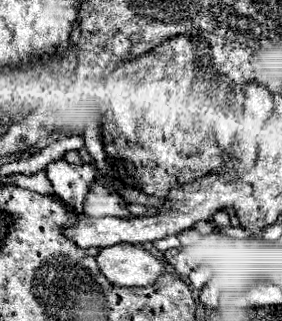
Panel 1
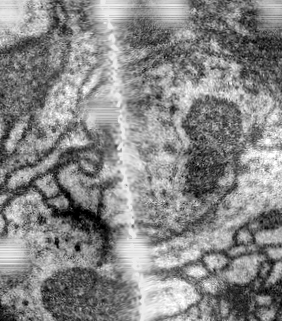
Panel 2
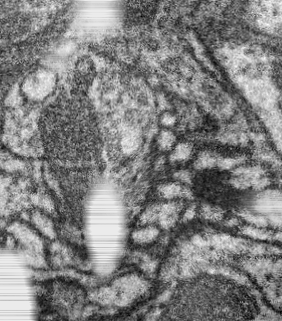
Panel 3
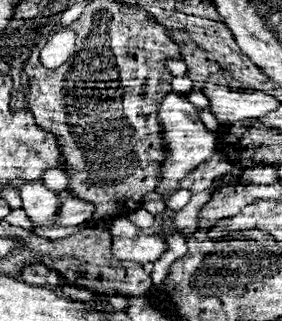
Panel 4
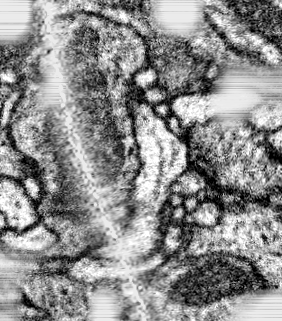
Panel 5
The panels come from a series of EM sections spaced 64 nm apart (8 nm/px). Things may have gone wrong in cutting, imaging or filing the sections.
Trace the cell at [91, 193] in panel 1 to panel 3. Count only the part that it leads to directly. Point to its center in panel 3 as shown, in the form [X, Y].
[166, 214]

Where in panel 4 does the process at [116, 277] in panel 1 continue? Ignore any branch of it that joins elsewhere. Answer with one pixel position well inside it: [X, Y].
[146, 249]

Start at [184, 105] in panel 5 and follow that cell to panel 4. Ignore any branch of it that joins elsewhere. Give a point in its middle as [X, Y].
[229, 104]

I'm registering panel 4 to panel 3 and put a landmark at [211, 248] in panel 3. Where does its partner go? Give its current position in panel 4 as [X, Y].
[238, 206]

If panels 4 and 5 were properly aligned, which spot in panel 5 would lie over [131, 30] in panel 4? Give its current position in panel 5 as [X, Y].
[115, 50]

